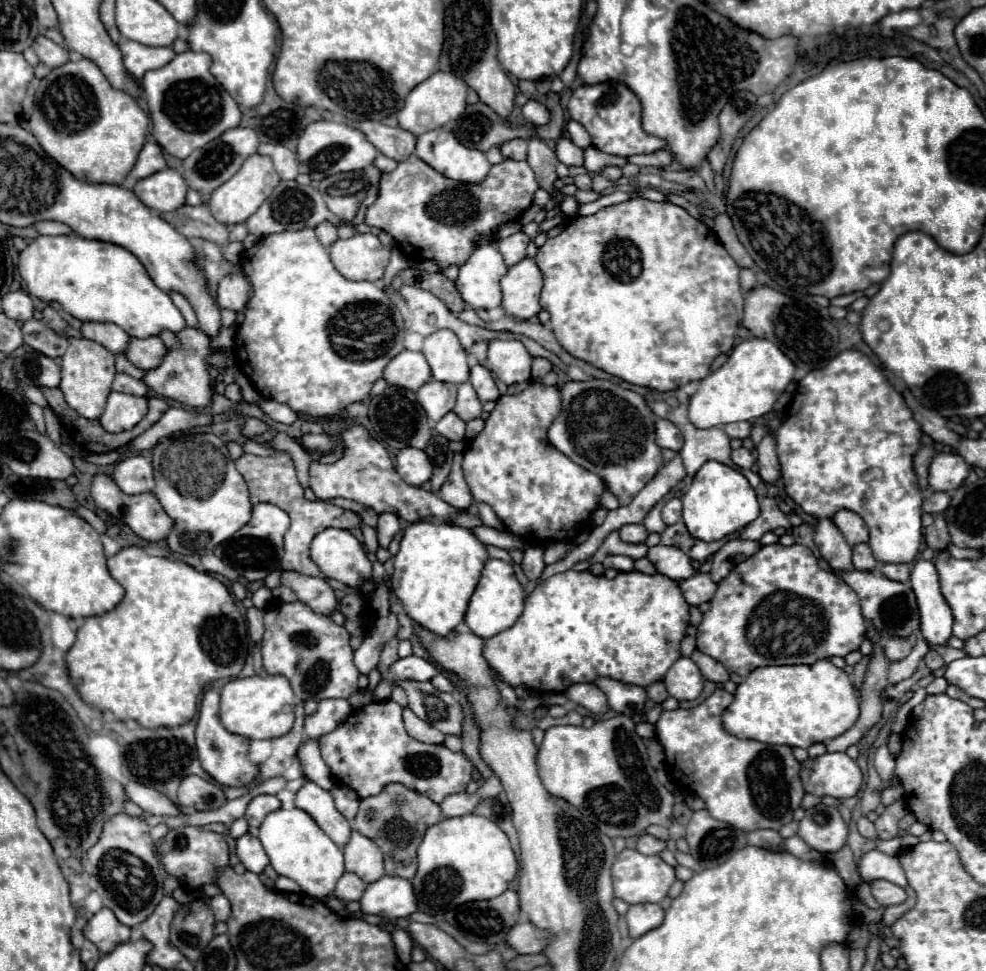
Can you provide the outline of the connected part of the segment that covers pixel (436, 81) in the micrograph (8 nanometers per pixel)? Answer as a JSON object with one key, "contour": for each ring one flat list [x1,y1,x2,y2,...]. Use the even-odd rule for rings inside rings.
{"contour":[[437,71,429,79,425,79,421,85,417,85,405,99,403,109,397,113,399,127,405,131,411,131,413,135,421,135,431,129,439,129,451,121,455,121,465,111,465,97,467,97,467,85,453,73]]}

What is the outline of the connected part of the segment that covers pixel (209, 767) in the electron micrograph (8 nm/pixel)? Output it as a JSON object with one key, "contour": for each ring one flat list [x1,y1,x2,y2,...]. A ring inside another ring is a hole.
{"contour":[[209,689,203,695,195,737,197,737,197,753,201,759,201,765,215,781,219,781,221,785,239,787,239,785,249,785,255,779,259,765,247,761,247,757,245,757,249,739,225,731,225,727,219,721,219,691,215,691,215,689]]}

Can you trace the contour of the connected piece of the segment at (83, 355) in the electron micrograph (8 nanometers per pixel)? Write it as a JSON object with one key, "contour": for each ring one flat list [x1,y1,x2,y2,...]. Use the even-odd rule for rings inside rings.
{"contour":[[69,339,69,347,61,357,61,385,59,389,65,395,65,401,81,417,99,419,105,409,107,395,111,393,111,383,115,379,115,355,109,353,103,345,89,339]]}

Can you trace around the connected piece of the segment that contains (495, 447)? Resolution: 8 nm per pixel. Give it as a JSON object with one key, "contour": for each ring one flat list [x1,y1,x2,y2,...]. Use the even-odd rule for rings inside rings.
{"contour":[[531,383,519,395,499,397,497,407,485,421,485,429,471,441,463,459,465,481,475,501,489,503,497,513,497,517,513,535,521,533,521,537,525,539,531,539,533,535,537,537,533,539,537,543,563,541,571,535,577,535,575,531,589,519,591,511,599,505,601,491,605,489,603,481,597,475,569,461,569,457,559,453,555,447,543,443,543,439,547,439,547,427,551,425,551,421,557,417,559,411,561,411,561,395,557,387,543,387]]}

